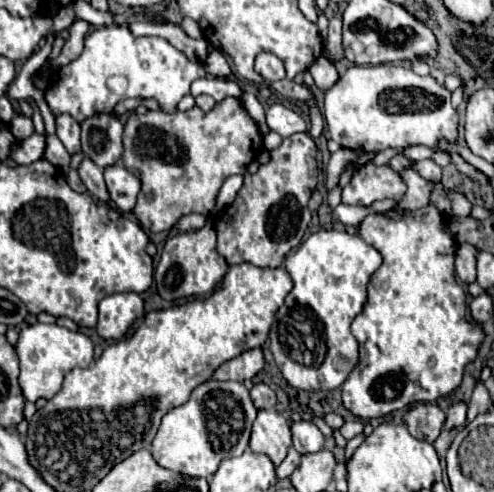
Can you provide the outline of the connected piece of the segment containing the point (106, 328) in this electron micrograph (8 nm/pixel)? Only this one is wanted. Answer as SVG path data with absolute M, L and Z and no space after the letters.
M135 292L111 294L99 302L97 334L103 340L121 340L129 326L143 316L143 300Z

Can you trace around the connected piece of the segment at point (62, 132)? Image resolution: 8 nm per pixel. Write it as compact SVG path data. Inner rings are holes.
M69 114L57 116L57 138L65 144L68 142L66 149L71 155L81 151L81 126Z

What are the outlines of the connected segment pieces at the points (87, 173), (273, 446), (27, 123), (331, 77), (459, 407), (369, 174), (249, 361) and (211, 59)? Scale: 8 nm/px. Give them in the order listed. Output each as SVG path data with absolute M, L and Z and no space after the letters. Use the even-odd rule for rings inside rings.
M83 158L81 166L79 166L79 174L81 174L81 180L87 186L87 190L97 200L109 202L109 192L105 186L105 180L103 180L103 170L95 162L89 162L89 158Z
M259 410L253 422L253 432L249 440L249 448L253 452L261 452L271 458L275 466L279 466L287 454L291 444L291 428L285 416L277 410Z
M17 114L9 122L9 128L11 128L11 132L13 132L13 136L17 140L25 140L25 138L29 138L33 134L33 122L31 122L31 118L27 118L23 114Z
M325 56L317 58L317 62L313 62L309 72L311 72L313 80L315 80L315 86L321 88L321 90L329 90L337 82L337 78L339 78L335 66Z
M457 402L457 404L449 406L445 428L451 430L451 428L457 428L457 426L463 426L465 424L465 414L467 414L467 404L465 402Z
M367 162L353 172L349 184L343 188L341 202L349 206L371 206L373 202L387 198L399 202L399 192L405 190L405 182L391 166L378 167L373 162Z
M261 348L255 350L247 350L243 354L239 354L237 358L231 358L227 362L223 362L215 372L213 372L213 380L251 380L261 368L263 368L263 352Z
M211 50L211 54L205 60L205 72L211 74L211 76L219 76L219 78L233 76L233 72L231 72L231 68L229 68L221 50Z

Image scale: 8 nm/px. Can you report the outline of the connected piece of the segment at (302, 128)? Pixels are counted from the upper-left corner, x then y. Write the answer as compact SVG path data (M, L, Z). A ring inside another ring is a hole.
M273 104L267 110L267 126L273 132L281 134L283 138L297 134L297 132L307 132L307 122L299 114L295 114L293 110L285 108L283 104Z

